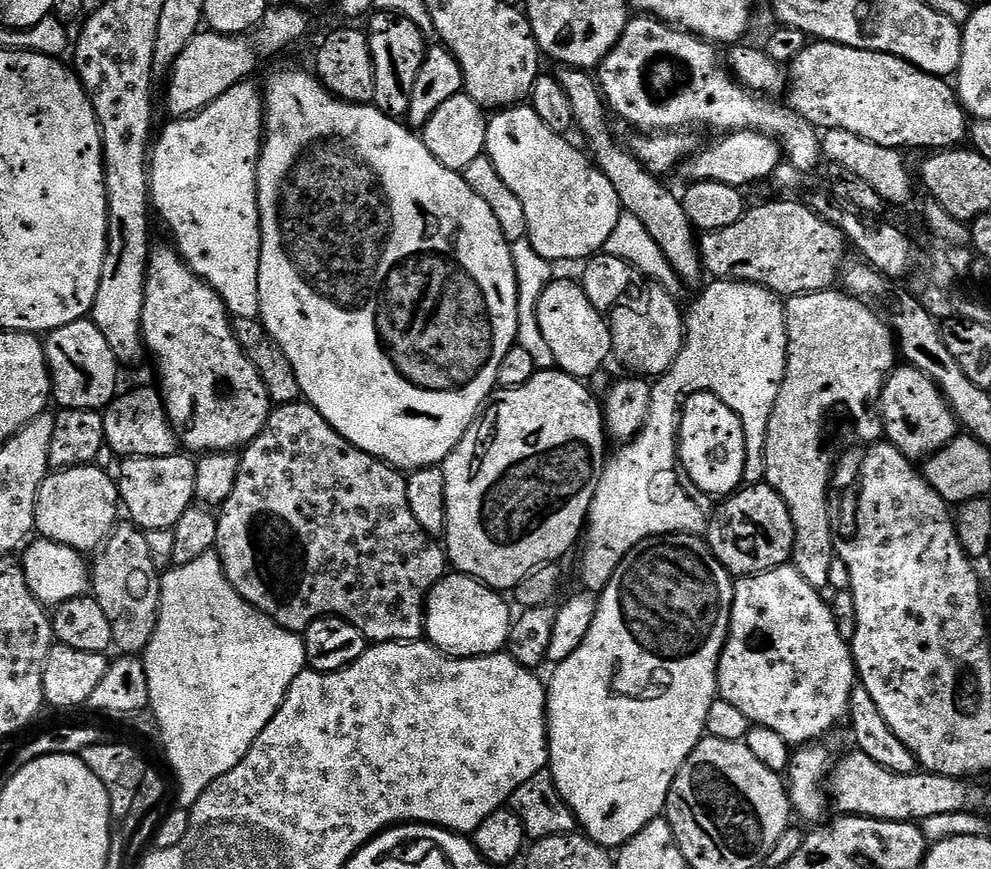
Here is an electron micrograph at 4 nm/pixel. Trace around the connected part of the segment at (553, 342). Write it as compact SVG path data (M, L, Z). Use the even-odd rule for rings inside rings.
M575 279L556 280L548 284L534 300L538 326L542 326L542 338L550 345L550 354L554 354L556 368L569 372L577 378L589 378L613 355L611 330L605 313L590 306L583 288Z

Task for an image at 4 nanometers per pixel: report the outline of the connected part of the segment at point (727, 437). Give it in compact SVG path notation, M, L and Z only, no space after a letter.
M709 392L685 397L677 441L679 463L691 482L704 494L726 498L737 491L745 474L745 430L728 404Z

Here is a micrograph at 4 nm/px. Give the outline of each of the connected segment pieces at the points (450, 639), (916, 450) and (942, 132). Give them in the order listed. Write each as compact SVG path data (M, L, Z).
M446 574L437 582L430 590L428 595L428 602L424 605L424 631L426 633L427 643L432 647L440 649L445 656L451 656L458 660L469 660L471 656L494 656L497 655L507 645L508 635L512 629L512 622L514 619L514 612L508 609L508 604L504 601L505 597L497 592L495 588L487 588L480 580L475 580L472 576L463 574Z
M897 366L888 375L878 397L878 415L887 443L893 444L913 462L933 456L958 435L958 421L948 400L941 394L940 387L926 374L911 366Z
M813 39L802 54L792 60L786 104L817 130L850 130L850 134L858 134L858 138L866 138L883 148L947 150L961 147L970 136L970 120L964 105L960 102L957 89L948 84L951 83L947 79L923 72L918 66L894 54L858 50L854 46Z

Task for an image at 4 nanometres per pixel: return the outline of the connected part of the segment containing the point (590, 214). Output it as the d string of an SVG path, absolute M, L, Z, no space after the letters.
M513 106L497 111L488 122L486 154L494 162L498 174L502 174L502 182L506 182L506 186L510 186L514 194L518 194L526 210L527 239L534 246L534 250L542 254L545 262L580 262L589 256L597 255L610 238L610 234L614 234L614 226L618 226L622 211L618 190L610 186L610 178L606 178L606 174L602 174L591 159L581 149L580 153L568 139L567 135L550 130L530 106Z

